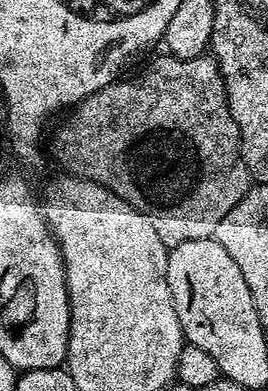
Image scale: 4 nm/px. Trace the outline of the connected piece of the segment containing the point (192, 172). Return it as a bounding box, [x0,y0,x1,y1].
[53,55,251,247]

